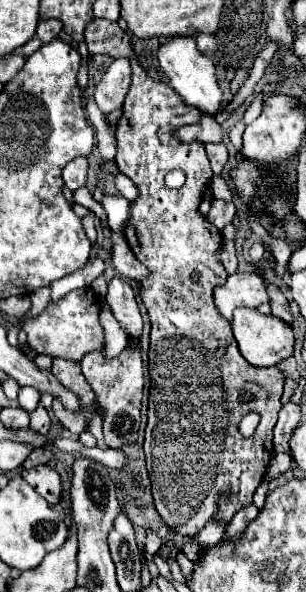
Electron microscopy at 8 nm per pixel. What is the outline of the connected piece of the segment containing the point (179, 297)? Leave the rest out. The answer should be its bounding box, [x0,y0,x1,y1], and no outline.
[85,19,283,537]

